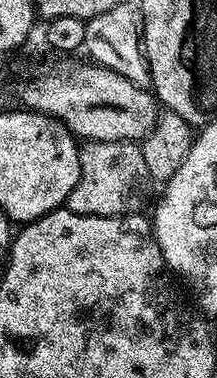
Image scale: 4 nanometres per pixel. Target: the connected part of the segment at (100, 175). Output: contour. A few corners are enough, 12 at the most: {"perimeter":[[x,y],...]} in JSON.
{"perimeter":[[88,140],[65,207],[129,216],[151,187],[138,143]]}

